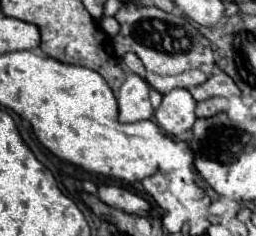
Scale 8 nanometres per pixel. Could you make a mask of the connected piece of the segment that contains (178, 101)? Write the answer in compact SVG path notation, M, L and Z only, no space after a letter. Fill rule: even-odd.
M175 88L163 96L161 106L155 110L155 122L167 136L181 136L183 132L189 132L195 122L195 100L185 88Z

